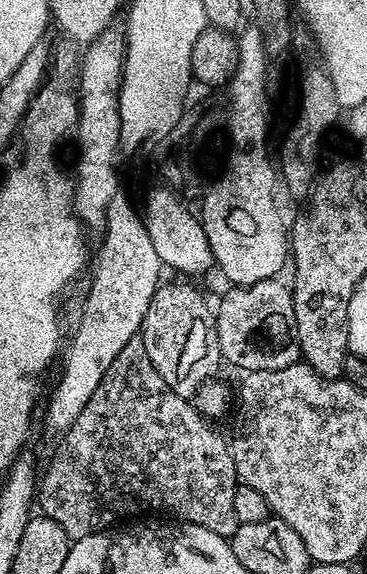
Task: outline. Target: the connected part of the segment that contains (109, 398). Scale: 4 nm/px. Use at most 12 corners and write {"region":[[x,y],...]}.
{"region":[[142,338],[42,472],[74,541],[164,511],[230,540],[235,462]]}

